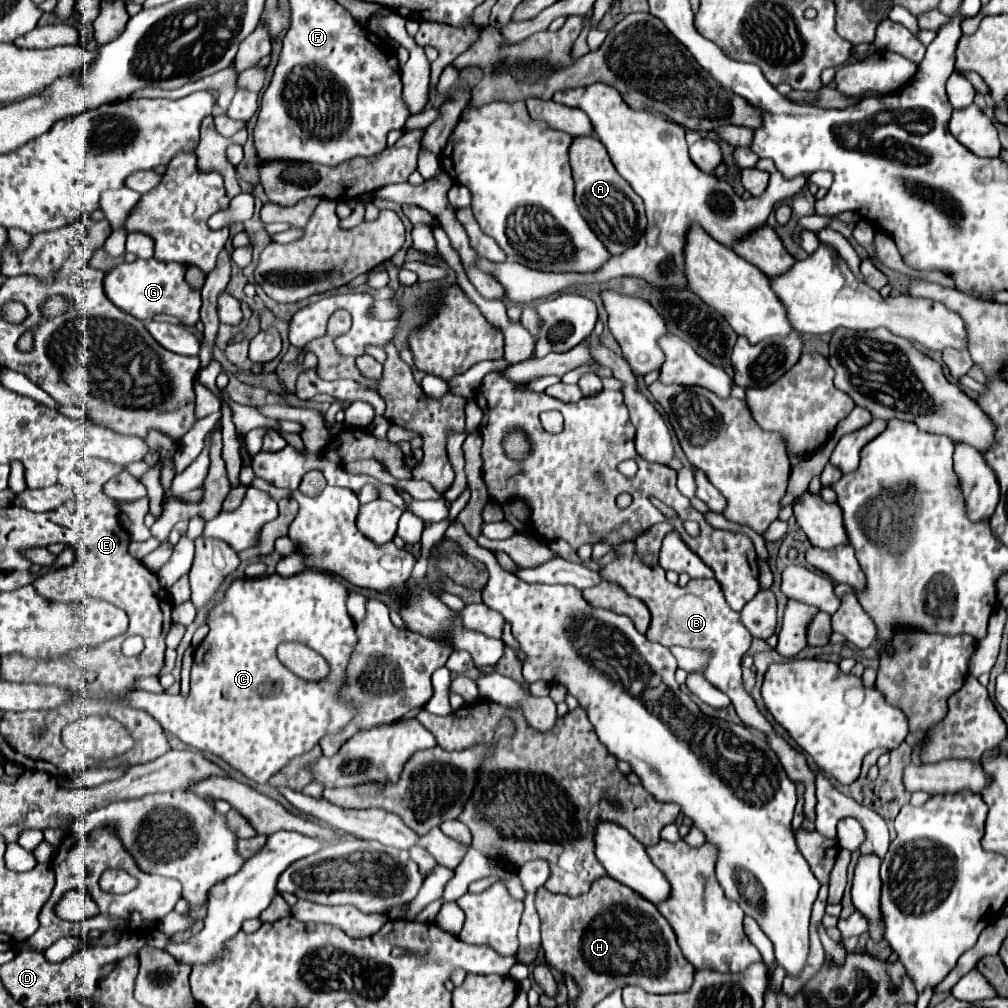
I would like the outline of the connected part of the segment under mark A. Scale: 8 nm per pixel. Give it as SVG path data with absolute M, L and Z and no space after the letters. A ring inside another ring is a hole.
M575 137L569 157L575 177L575 201L593 233L603 241L611 255L619 255L637 245L647 225L645 205L631 185L617 173L603 143L595 137Z

